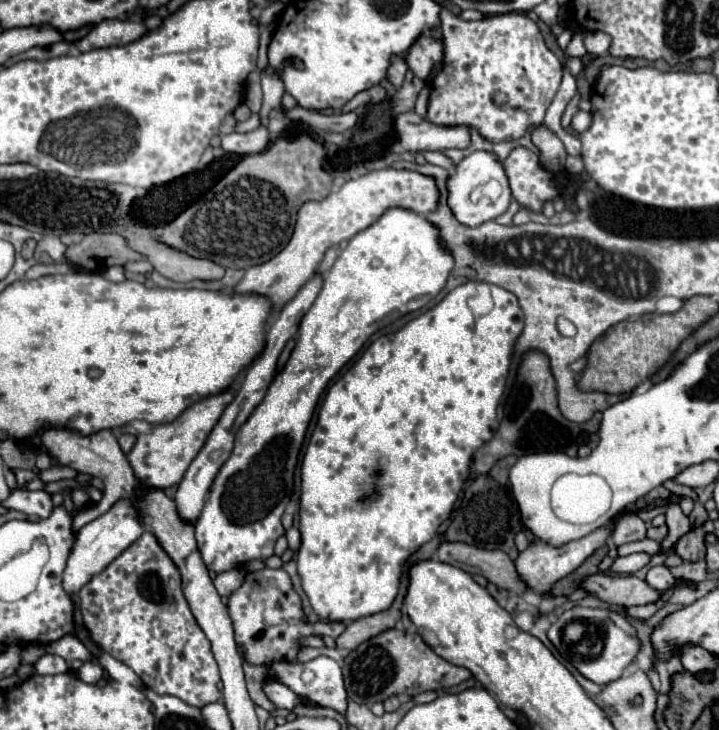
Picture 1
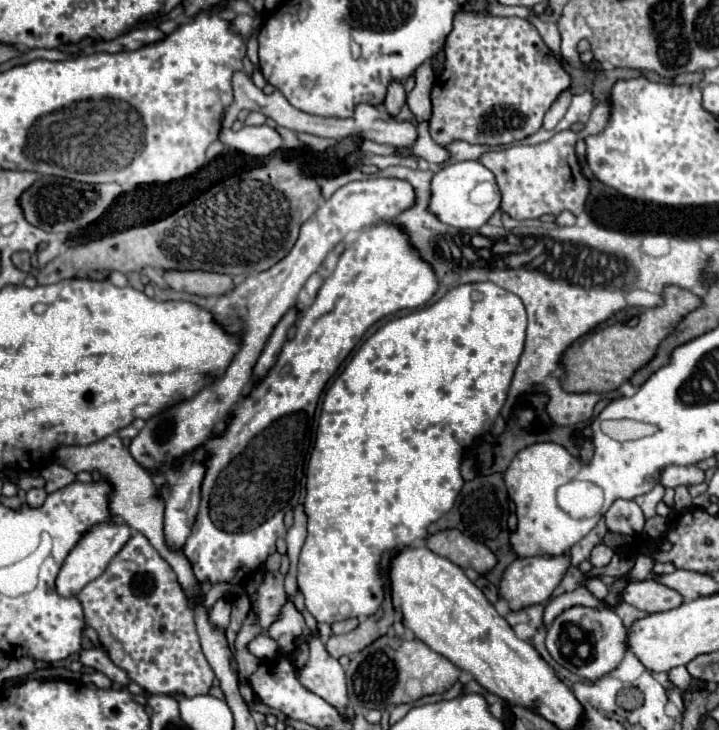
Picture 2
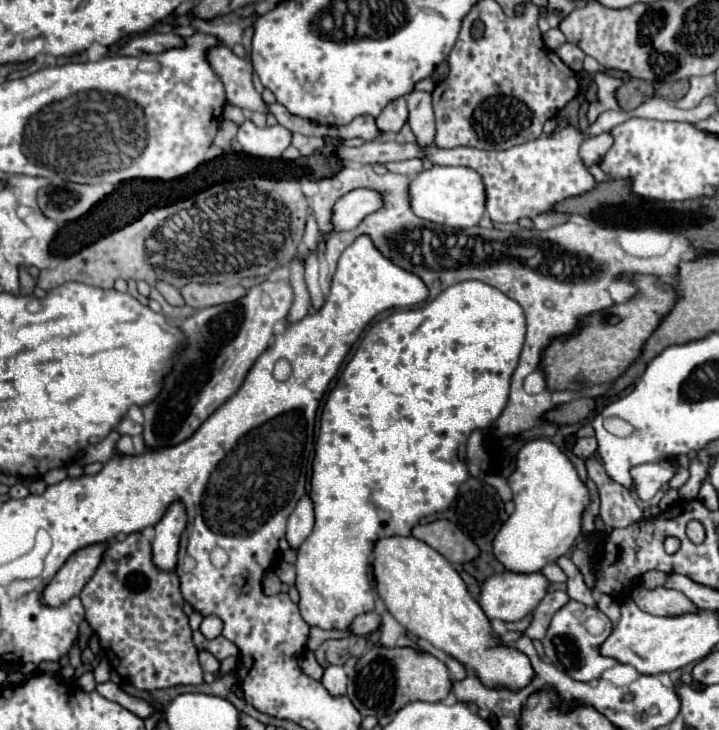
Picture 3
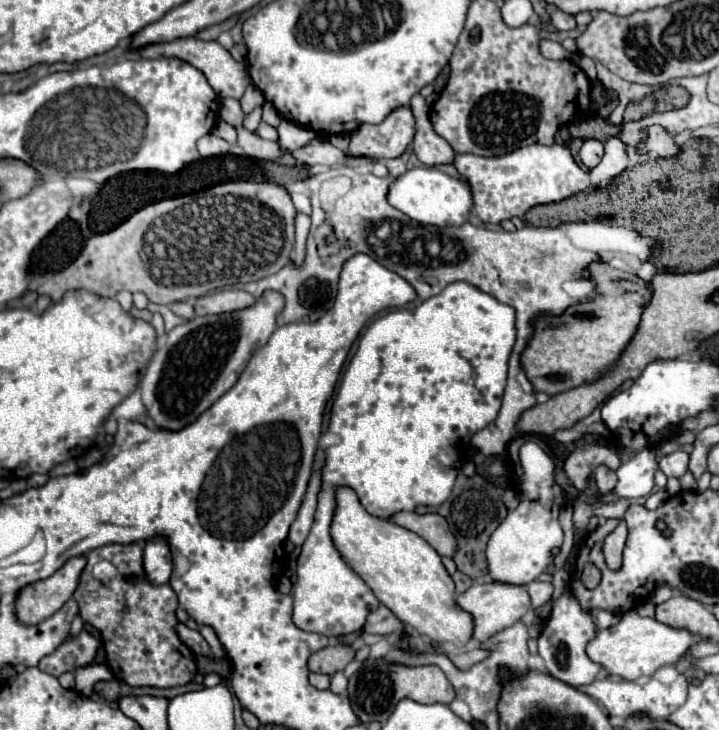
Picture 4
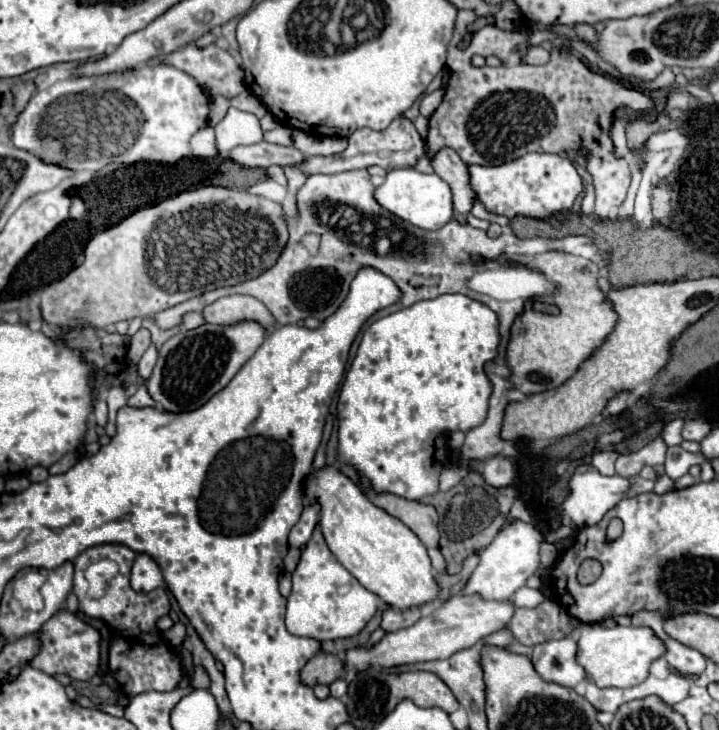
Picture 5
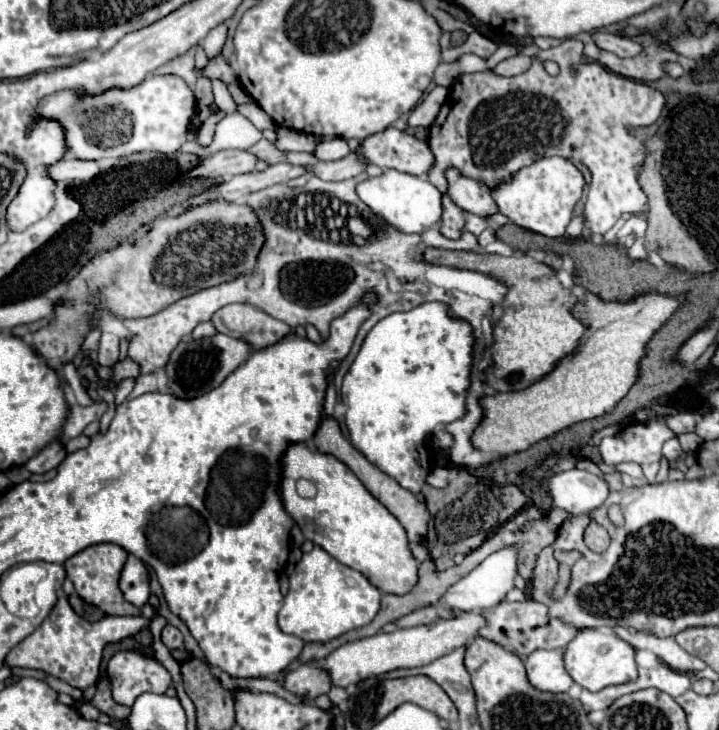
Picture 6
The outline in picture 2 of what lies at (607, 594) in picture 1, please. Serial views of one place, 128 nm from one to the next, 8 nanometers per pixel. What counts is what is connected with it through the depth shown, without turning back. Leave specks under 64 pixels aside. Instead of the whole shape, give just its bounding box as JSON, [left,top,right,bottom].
[620,578,682,612]

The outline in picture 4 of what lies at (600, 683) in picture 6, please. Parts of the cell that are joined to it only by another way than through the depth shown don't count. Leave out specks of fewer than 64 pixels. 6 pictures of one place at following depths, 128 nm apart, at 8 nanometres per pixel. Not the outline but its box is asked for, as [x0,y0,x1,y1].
[586,610,698,680]

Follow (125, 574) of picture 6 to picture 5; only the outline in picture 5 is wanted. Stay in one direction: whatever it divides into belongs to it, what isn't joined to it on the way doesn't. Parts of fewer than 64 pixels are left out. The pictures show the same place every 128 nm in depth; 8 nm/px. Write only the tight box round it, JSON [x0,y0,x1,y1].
[132,554,164,592]

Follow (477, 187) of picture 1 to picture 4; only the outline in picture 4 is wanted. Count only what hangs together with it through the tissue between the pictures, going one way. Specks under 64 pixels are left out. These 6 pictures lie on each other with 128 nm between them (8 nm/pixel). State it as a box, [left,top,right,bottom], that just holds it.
[388,166,474,226]

